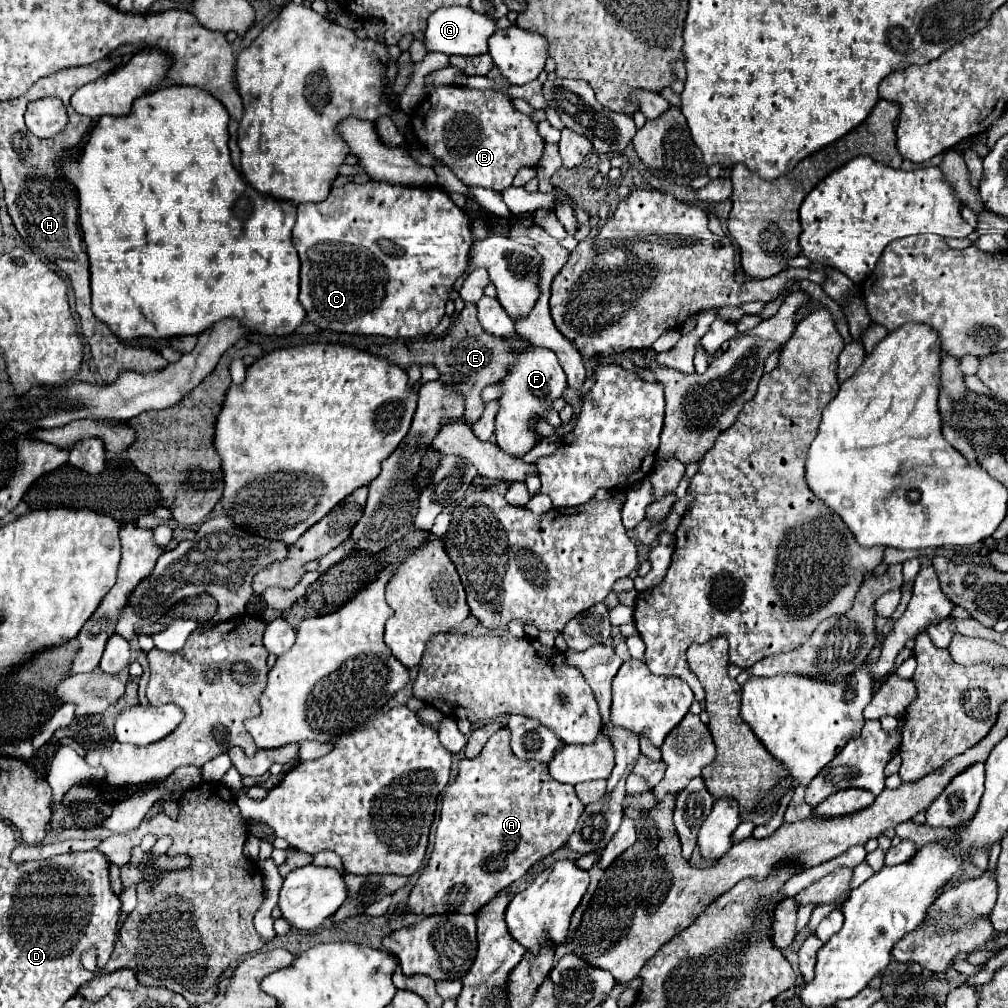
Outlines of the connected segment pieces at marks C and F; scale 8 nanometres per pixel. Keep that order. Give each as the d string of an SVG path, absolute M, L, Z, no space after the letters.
M370 181L370 183L346 183L334 187L326 201L322 203L306 203L298 205L298 219L292 231L292 243L300 255L300 303L306 309L308 321L312 321L320 329L332 329L338 333L358 333L358 335L384 335L384 337L418 337L430 333L440 319L444 317L446 303L450 299L450 291L454 281L468 267L468 251L472 241L470 219L468 215L454 205L450 195L440 187L398 187L390 183Z
M524 347L516 357L518 359L512 371L504 381L498 383L504 393L498 399L500 411L496 415L496 443L504 453L512 457L524 457L540 441L534 421L546 421L548 413L552 411L552 401L564 393L566 373L562 371L554 351L544 347Z

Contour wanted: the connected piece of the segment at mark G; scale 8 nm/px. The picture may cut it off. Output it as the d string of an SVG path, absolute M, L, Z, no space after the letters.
M440 7L428 19L424 43L428 51L474 57L474 55L488 53L488 39L490 35L494 35L494 31L496 31L496 21L490 19L488 15L476 13L470 7Z

